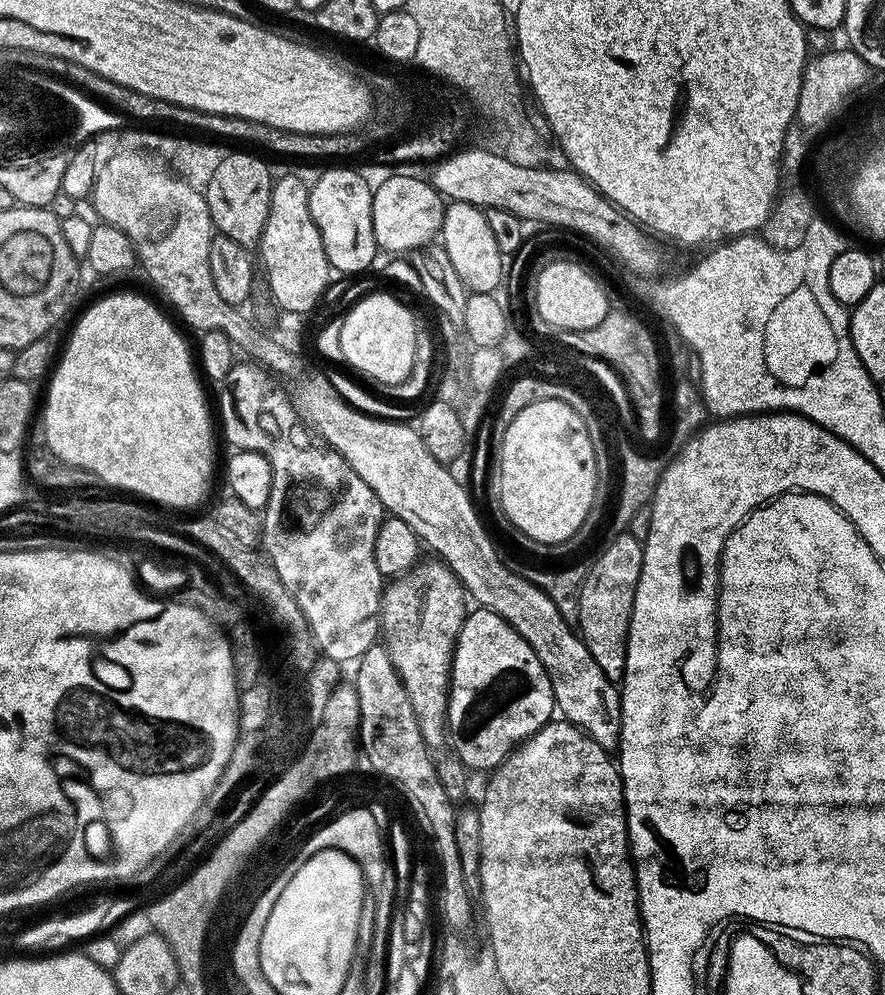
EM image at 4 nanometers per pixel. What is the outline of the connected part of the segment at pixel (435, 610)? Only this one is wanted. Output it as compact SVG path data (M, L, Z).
M433 561L419 563L387 585L381 604L381 633L436 766L458 768L460 759L450 747L448 710L453 658L456 641L468 617L468 596L455 573L444 562Z

